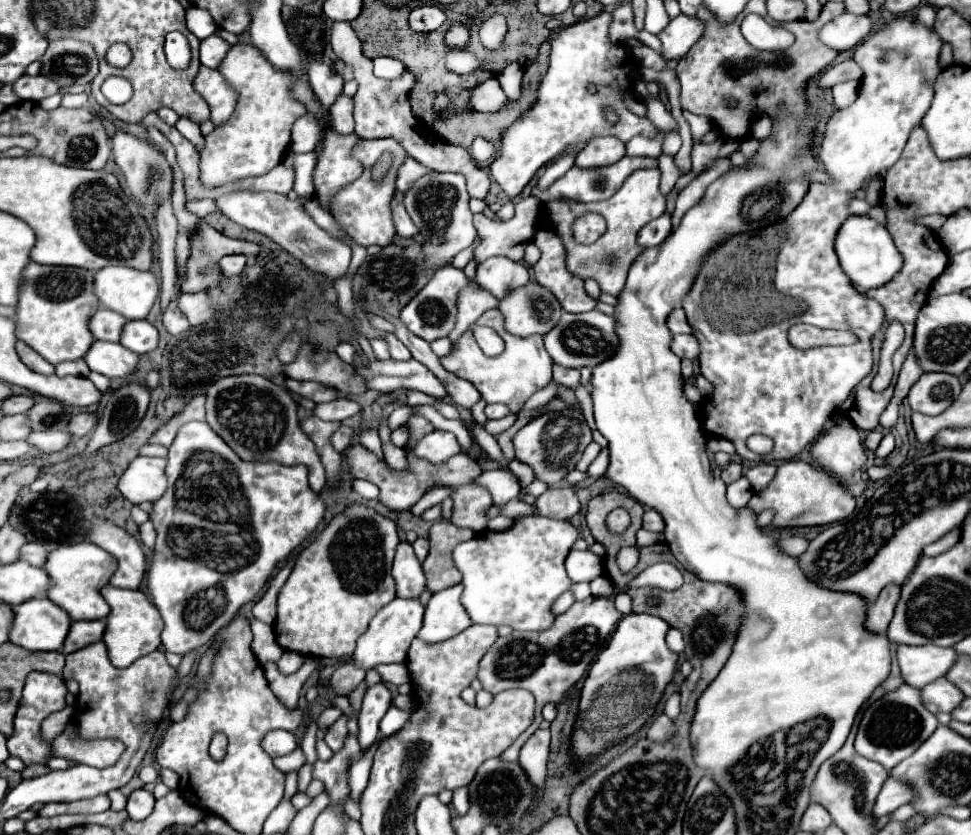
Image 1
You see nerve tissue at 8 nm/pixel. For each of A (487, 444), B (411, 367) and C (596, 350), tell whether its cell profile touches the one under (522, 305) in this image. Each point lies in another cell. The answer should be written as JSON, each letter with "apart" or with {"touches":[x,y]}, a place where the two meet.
{"A":"apart","B":"apart","C":{"touches":[555,325]}}

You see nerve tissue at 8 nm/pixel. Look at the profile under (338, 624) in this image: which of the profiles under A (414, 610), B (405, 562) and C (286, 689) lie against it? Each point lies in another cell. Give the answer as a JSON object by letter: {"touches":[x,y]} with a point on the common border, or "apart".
{"A":{"touches":[368,625]},"B":{"touches":[393,579]},"C":{"touches":[327,658]}}

